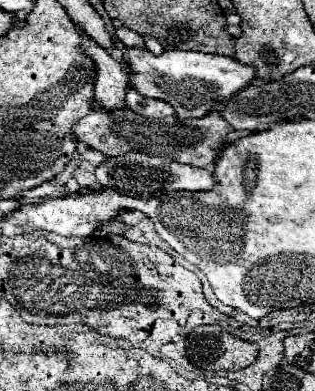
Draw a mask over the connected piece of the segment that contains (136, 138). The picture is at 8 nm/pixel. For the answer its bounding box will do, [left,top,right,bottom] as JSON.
[76,105,234,167]

